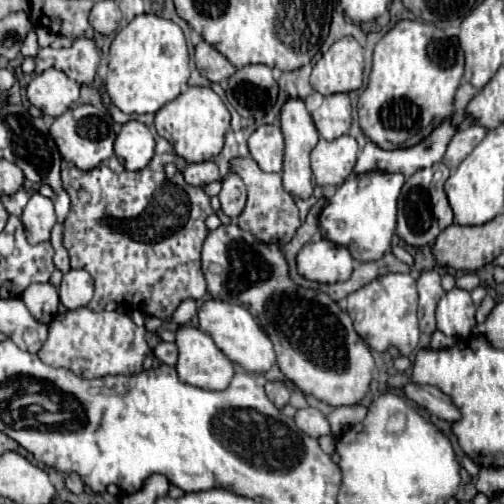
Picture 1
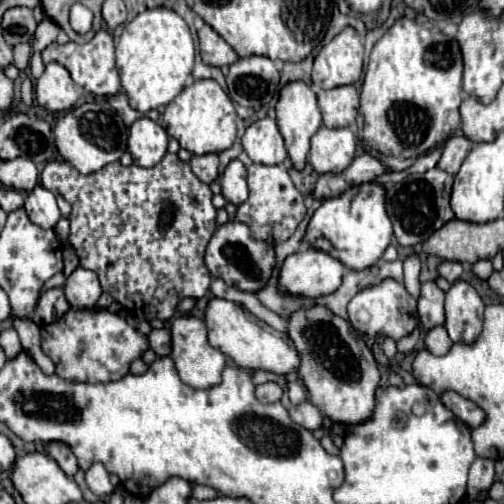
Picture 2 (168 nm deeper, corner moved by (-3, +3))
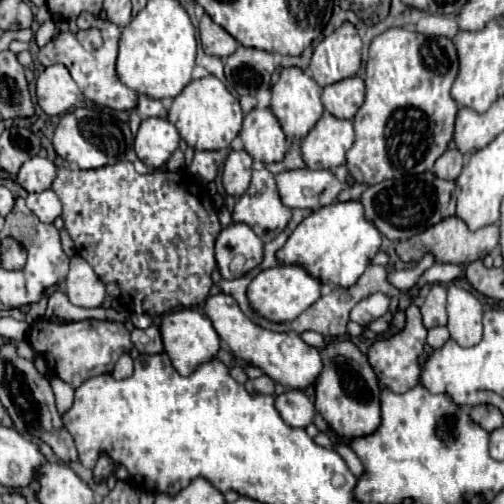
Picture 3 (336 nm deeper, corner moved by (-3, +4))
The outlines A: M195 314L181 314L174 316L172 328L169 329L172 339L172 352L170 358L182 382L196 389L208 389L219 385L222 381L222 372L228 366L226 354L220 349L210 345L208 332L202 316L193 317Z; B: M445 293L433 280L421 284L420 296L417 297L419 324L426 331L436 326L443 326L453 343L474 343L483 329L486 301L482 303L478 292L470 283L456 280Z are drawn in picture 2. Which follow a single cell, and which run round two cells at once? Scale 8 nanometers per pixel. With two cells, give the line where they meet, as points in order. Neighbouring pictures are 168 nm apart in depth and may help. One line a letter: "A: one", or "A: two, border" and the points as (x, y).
A: one
B: two, border (445, 293), (444, 309), (443, 325)

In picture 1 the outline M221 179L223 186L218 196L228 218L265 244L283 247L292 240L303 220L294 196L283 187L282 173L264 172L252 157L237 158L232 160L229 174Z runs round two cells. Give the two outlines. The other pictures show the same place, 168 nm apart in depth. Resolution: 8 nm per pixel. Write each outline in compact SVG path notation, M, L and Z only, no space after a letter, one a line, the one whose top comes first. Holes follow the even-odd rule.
M252 157L233 159L230 172L241 177L247 191L246 206L236 218L236 224L265 244L285 246L297 233L303 220L300 219L294 196L283 187L282 173L264 172Z
M229 172L222 179L219 200L221 201L221 210L228 218L236 220L243 208L246 206L247 191L241 177L234 172Z

